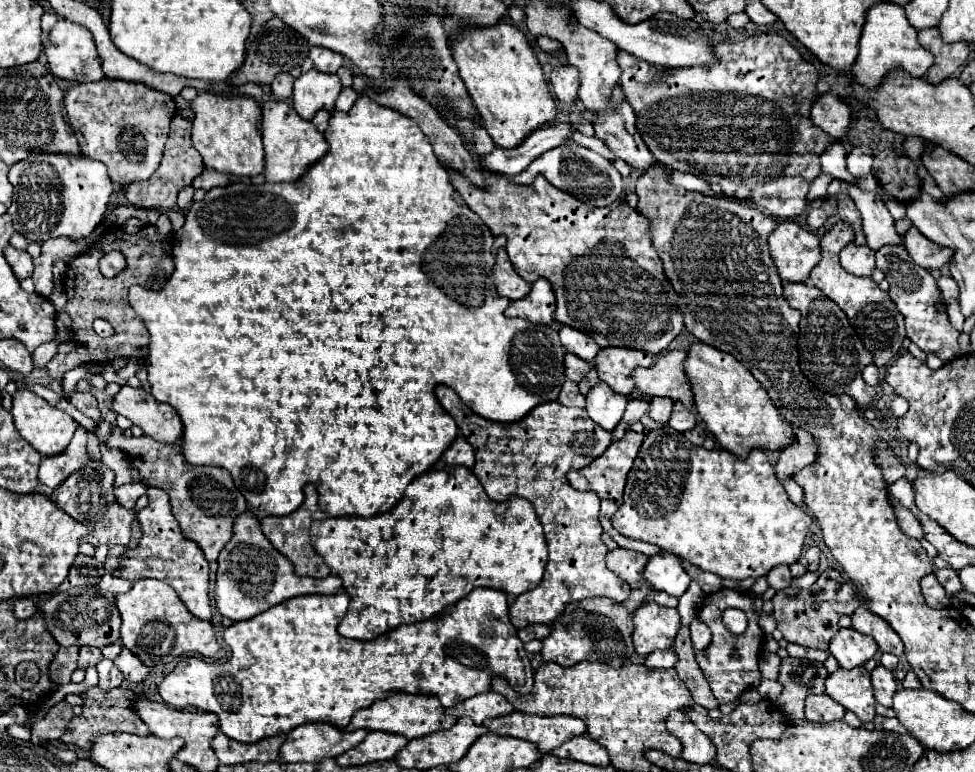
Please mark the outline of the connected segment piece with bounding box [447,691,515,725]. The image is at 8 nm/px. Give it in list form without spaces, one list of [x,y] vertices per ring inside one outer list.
[[[495,691],[475,695],[467,701],[461,701],[459,705],[453,705],[451,709],[447,709],[449,715],[455,715],[455,717],[465,717],[467,715],[477,725],[481,725],[485,719],[495,719],[495,717],[501,717],[501,715],[507,715],[507,713],[513,713],[513,711],[515,709],[511,707],[511,703]]]

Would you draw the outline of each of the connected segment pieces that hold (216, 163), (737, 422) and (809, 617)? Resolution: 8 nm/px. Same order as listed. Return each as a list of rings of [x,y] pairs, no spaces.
[[[199,91],[195,101],[187,103],[180,95],[175,96],[177,111],[193,109],[193,145],[201,153],[205,167],[223,173],[253,177],[265,169],[263,141],[261,141],[261,107],[253,97],[245,95],[219,95],[211,91]]]
[[[695,341],[687,351],[685,375],[693,387],[695,407],[701,419],[723,449],[745,457],[751,449],[775,451],[785,449],[795,441],[793,427],[779,415],[773,401],[767,397],[767,391],[759,385],[751,371],[745,369],[733,355]]]
[[[829,567],[809,589],[787,587],[777,591],[777,595],[773,597],[773,617],[777,621],[777,629],[789,643],[827,649],[829,641],[839,631],[839,617],[845,613],[851,615],[851,609],[857,609],[859,605],[861,601],[857,599],[857,591],[853,589],[853,585],[847,583],[837,569]]]

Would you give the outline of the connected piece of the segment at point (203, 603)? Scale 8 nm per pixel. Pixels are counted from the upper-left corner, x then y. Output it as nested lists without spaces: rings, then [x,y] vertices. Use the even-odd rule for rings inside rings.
[[[149,489],[147,491],[149,503],[137,513],[137,519],[141,523],[141,539],[135,549],[127,549],[125,557],[121,559],[121,577],[129,581],[139,581],[145,577],[155,577],[171,585],[185,607],[199,619],[211,619],[211,607],[209,607],[209,565],[203,557],[203,551],[199,545],[187,541],[183,533],[179,533],[179,523],[175,521],[169,505],[169,497],[163,489]]]

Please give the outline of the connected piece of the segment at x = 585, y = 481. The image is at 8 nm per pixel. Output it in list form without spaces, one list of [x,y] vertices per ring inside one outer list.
[[[631,429],[625,433],[623,439],[619,441],[613,441],[607,451],[597,457],[593,463],[589,463],[587,467],[583,469],[577,469],[577,471],[569,471],[567,473],[567,481],[571,487],[579,489],[579,491],[595,491],[601,499],[609,499],[613,501],[615,505],[621,505],[623,503],[623,487],[625,487],[625,479],[627,479],[627,473],[631,471],[633,467],[633,461],[637,457],[637,451],[639,451],[639,445],[643,443],[643,435],[639,433],[633,433]]]

